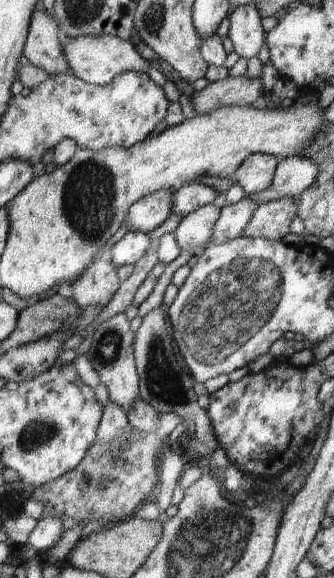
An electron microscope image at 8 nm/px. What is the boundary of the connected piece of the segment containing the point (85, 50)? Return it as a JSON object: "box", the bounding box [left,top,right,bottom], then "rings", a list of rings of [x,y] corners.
{"box":[61,36,150,85],"rings":[[[114,36],[61,38],[66,61],[71,72],[81,80],[92,85],[110,84],[116,76],[126,72],[148,75],[150,64],[138,54],[130,41]]]}

